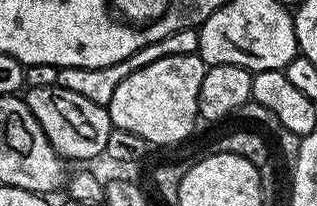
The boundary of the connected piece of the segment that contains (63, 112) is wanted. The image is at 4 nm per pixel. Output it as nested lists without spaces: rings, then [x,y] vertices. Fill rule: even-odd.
[[[58,85],[31,88],[27,93],[26,101],[30,112],[34,112],[34,120],[38,120],[42,132],[46,132],[46,140],[50,140],[61,159],[77,158],[80,164],[84,164],[87,158],[104,154],[106,140],[110,140],[110,132],[114,129],[105,107]]]

